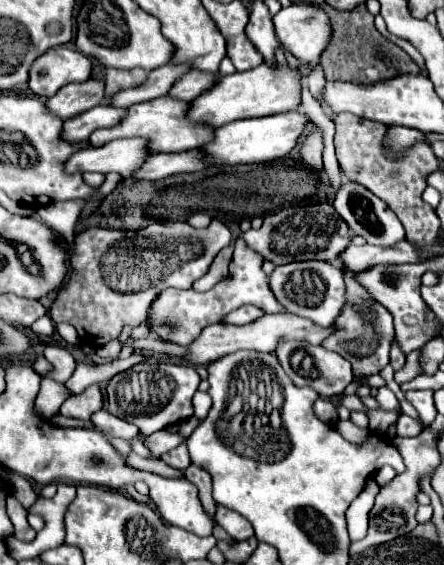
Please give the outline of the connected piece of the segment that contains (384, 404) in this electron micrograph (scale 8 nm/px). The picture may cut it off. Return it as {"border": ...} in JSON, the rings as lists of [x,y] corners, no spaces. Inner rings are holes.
{"border":[[[380,387],[380,393],[378,393],[376,399],[378,399],[380,409],[384,409],[384,411],[396,411],[398,415],[402,415],[402,407],[400,407],[396,395],[388,387]]]}

